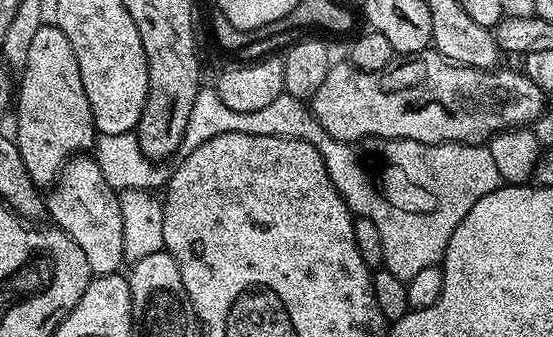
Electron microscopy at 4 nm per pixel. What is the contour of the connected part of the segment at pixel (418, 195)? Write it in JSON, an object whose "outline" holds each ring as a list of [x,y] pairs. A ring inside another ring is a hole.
{"outline":[[[214,89],[199,90],[193,101],[193,109],[189,109],[182,150],[189,152],[197,149],[197,145],[205,145],[205,141],[221,137],[221,133],[249,133],[261,137],[280,135],[286,139],[304,139],[313,144],[321,153],[325,169],[329,169],[329,177],[347,206],[356,216],[367,216],[376,225],[383,250],[382,266],[393,273],[393,277],[404,281],[421,273],[421,269],[442,264],[449,237],[453,237],[453,229],[461,225],[465,213],[469,213],[469,209],[473,209],[473,205],[477,205],[477,201],[485,197],[485,193],[493,193],[501,186],[493,153],[489,153],[486,145],[418,143],[408,139],[365,139],[358,143],[342,143],[325,133],[304,100],[286,93],[278,95],[270,105],[264,105],[254,113],[237,113],[237,109],[229,109],[229,105],[221,101]]]}

